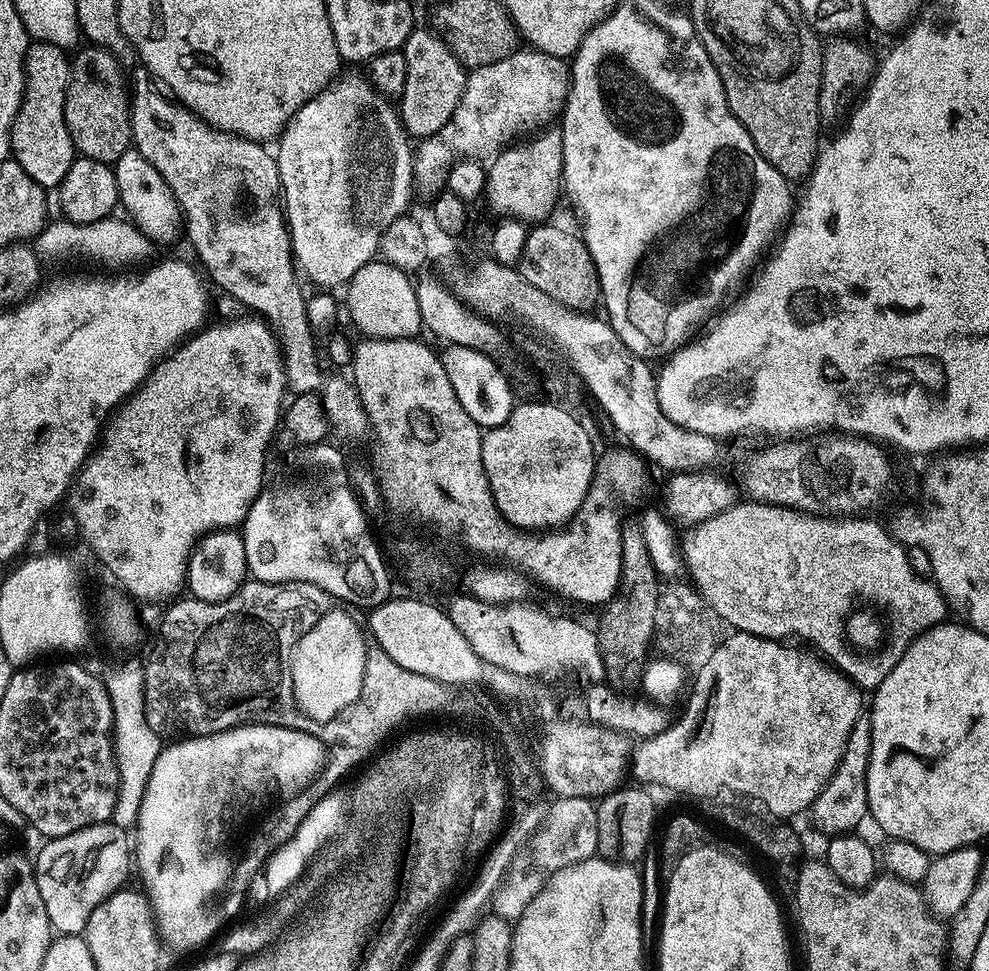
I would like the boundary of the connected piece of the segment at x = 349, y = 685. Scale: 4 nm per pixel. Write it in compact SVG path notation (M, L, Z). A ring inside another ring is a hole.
M330 608L292 648L294 699L311 723L325 724L357 700L368 657L366 636L365 640L357 622L346 611Z

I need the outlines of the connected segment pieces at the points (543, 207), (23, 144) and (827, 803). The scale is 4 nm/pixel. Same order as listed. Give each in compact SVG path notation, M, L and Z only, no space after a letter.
M548 126L532 135L536 134L529 140L521 139L501 148L491 157L486 168L486 200L492 203L493 210L525 222L544 222L551 217L548 215L552 212L556 195L562 192L564 178L559 127Z
M29 43L28 53L24 59L24 97L20 103L18 114L14 118L10 156L11 159L18 162L18 166L22 166L22 170L26 170L26 174L30 174L30 178L34 178L34 182L38 182L40 187L45 190L59 189L62 178L66 178L66 170L70 170L72 161L78 155L75 146L72 145L64 117L69 78L70 56L65 49L53 44Z
M861 714L858 722L854 722L854 730L850 730L850 738L846 742L846 750L840 759L835 774L828 779L826 787L818 794L812 804L810 816L827 834L848 834L863 822L869 815L868 791L866 790L866 774L870 766L870 750L872 749L872 717Z

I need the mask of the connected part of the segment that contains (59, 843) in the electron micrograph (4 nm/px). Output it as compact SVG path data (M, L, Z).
M113 822L86 826L74 834L51 837L34 856L34 871L38 882L38 894L42 894L42 906L46 906L46 914L50 918L53 929L62 936L79 936L87 926L95 908L108 896L121 889L124 878L134 864L134 848L130 836L125 829Z

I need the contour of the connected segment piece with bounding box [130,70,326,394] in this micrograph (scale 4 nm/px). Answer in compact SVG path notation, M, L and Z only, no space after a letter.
M140 70L136 80L134 76L130 84L132 143L136 151L142 154L142 158L146 158L146 162L150 162L150 166L154 166L154 170L158 170L158 174L162 174L166 186L170 186L180 207L186 232L188 228L188 240L197 258L204 263L203 271L207 279L211 283L213 280L226 295L245 304L249 313L263 318L275 330L284 353L284 379L287 387L296 394L319 393L326 376L320 373L323 371L316 357L317 337L308 325L306 292L300 289L301 281L292 258L288 225L278 203L281 191L275 155L269 149L267 152L263 143L212 127L183 104L173 102L167 95L164 97L152 92L151 83L153 81L149 73Z

